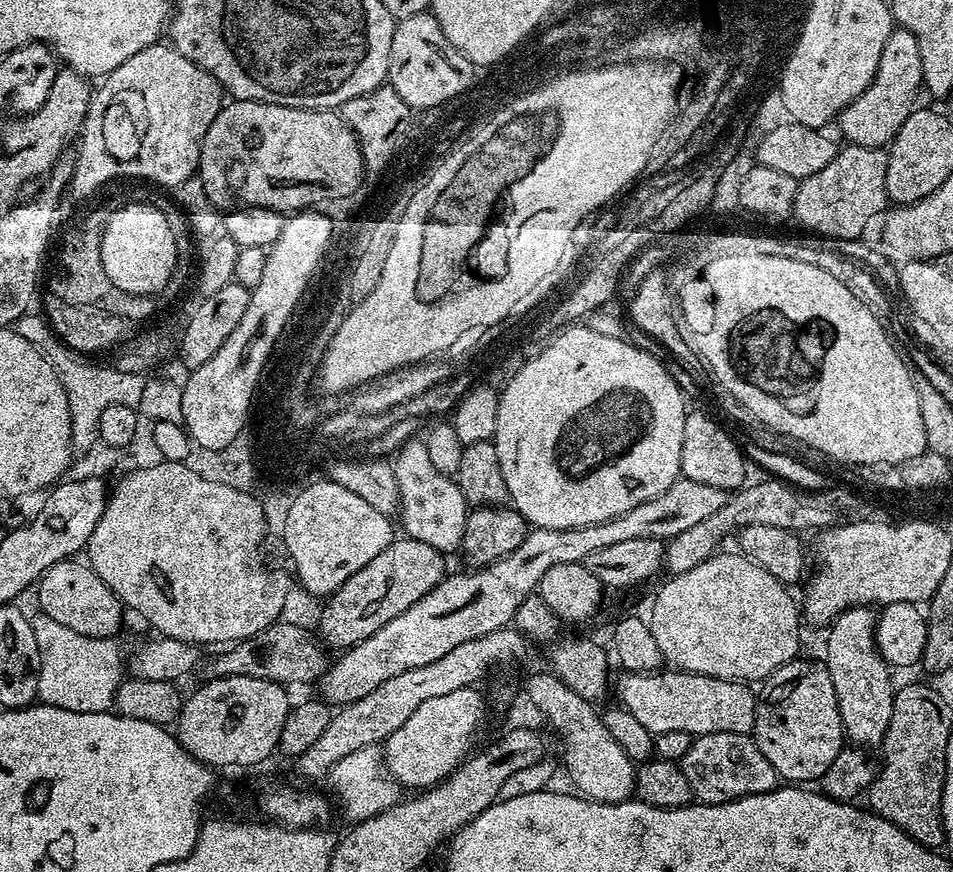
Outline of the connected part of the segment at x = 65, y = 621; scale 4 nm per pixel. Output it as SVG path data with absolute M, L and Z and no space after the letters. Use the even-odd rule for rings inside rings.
M69 558L50 566L40 575L40 579L34 585L36 592L36 604L41 613L54 622L62 626L67 626L69 630L75 630L77 634L87 636L103 636L105 638L115 637L116 631L120 628L120 623L124 620L125 605L98 578L98 574L87 563L79 559Z

